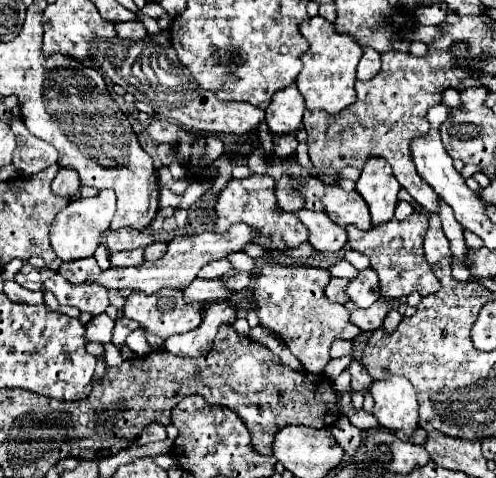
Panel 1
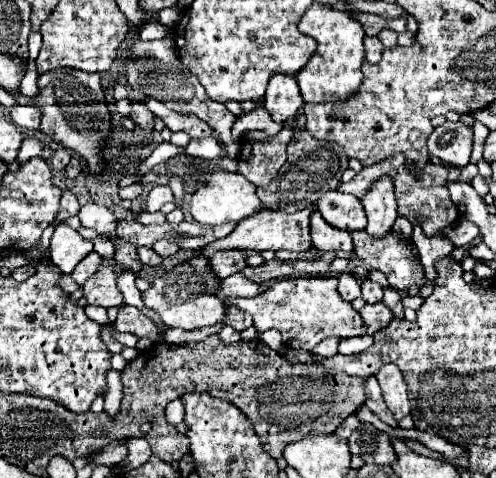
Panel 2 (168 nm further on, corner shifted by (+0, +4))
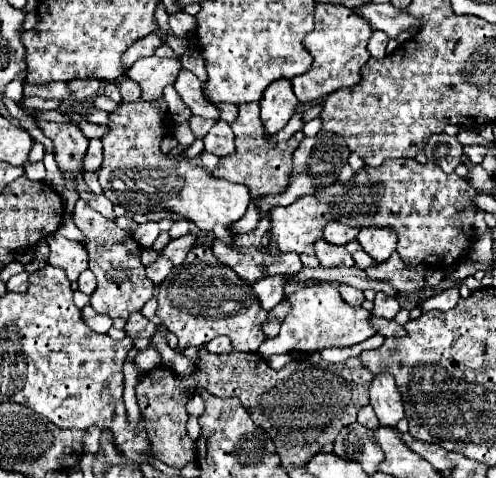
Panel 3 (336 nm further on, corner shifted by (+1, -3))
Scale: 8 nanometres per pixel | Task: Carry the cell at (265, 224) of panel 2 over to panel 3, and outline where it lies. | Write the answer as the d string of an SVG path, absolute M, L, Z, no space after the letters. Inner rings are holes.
M385 159L381 167L365 165L361 171L355 173L355 177L349 183L337 181L335 187L327 187L317 195L305 195L289 207L273 207L269 211L271 229L269 243L265 249L269 255L289 251L315 255L313 251L315 239L323 235L323 227L329 219L337 219L355 227L393 227L397 231L397 253L407 265L425 263L431 267L451 267L467 253L467 247L471 245L473 239L473 217L475 217L475 205L471 203L473 195L477 195L477 191L457 173L441 175L441 171L423 167L415 159Z

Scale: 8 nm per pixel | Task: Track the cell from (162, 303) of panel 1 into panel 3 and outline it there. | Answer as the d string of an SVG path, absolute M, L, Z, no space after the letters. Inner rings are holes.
M209 245L191 247L185 263L173 267L173 285L161 285L157 299L157 317L177 335L179 351L209 343L217 335L227 335L235 351L257 352L266 339L262 324L267 313L261 311L249 285L213 257Z

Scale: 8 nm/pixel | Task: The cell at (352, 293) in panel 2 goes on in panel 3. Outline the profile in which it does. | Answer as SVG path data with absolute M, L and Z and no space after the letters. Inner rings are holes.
M339 285L339 293L341 293L343 301L349 303L349 305L361 305L363 299L365 299L363 297L363 291L361 289L355 289L351 285Z

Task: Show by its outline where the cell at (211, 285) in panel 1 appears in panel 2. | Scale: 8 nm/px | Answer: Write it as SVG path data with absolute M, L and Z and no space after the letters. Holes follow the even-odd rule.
M234 274L234 276L228 276L226 280L222 280L216 296L220 296L220 298L224 298L224 296L250 298L250 296L258 296L258 292L264 292L264 286L248 280L244 274Z

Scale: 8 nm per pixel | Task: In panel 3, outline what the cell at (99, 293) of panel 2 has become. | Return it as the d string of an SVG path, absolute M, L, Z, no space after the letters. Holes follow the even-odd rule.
M77 201L73 211L75 225L85 233L85 249L89 253L89 269L97 277L97 289L91 295L91 307L109 317L127 319L131 313L141 311L141 307L151 299L155 285L145 277L145 267L139 259L139 243L113 221L91 209L85 201Z

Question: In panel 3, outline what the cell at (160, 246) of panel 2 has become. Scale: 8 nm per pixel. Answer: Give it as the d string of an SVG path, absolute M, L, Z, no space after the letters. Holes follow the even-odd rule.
M187 233L179 239L169 241L169 245L163 249L163 255L173 263L173 265L181 265L183 259L187 257L187 251L193 247L193 243L197 241L195 233Z

